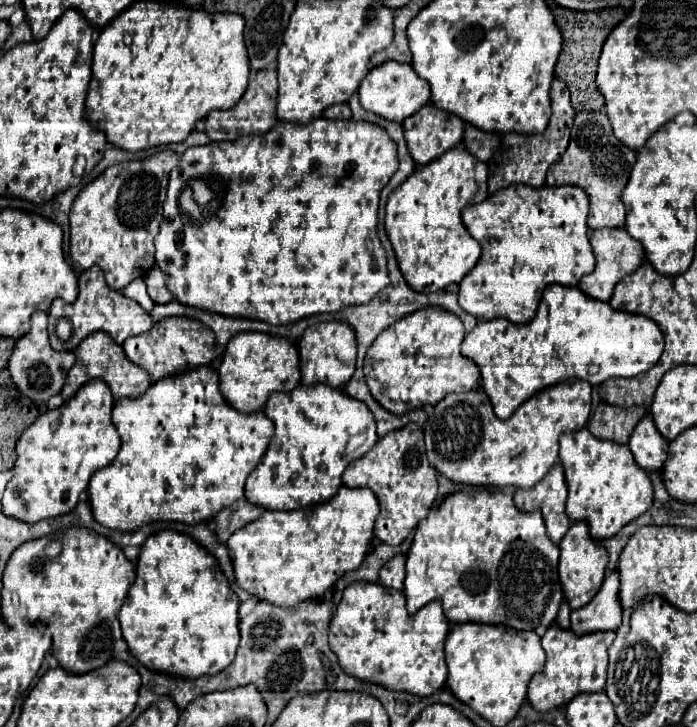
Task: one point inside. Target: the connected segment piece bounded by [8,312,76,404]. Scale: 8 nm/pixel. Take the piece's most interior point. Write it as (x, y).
(32, 350)

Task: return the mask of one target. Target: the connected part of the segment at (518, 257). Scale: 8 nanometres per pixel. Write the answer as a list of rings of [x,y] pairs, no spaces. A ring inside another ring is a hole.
[[[512,184],[508,188],[490,194],[484,202],[466,206],[462,210],[462,222],[474,240],[482,246],[478,264],[462,278],[458,304],[478,318],[508,318],[516,324],[526,324],[534,318],[542,292],[548,284],[578,286],[584,274],[592,272],[594,256],[588,238],[588,196],[578,186],[542,186],[532,188],[526,184]]]

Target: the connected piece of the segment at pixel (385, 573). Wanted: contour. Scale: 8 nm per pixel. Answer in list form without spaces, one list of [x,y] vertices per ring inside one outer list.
[[[404,554],[392,556],[392,560],[388,560],[388,564],[384,564],[384,568],[380,570],[378,582],[388,586],[388,588],[402,590],[404,576],[406,576],[406,568],[404,566],[406,566],[406,556]]]

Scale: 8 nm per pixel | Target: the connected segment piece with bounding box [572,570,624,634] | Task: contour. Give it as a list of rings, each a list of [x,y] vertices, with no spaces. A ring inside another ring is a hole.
[[[616,570],[608,572],[600,592],[584,608],[572,610],[572,630],[576,634],[598,632],[598,630],[618,630],[622,622],[624,608],[618,598],[620,574]]]

